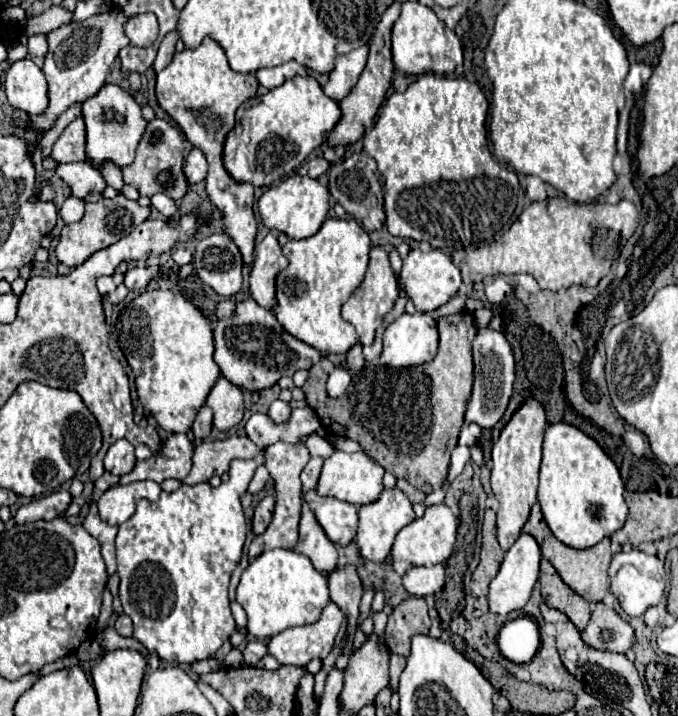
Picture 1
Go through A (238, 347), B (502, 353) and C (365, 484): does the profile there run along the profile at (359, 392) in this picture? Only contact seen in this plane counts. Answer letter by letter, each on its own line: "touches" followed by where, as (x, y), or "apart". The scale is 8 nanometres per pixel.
A: touches (315, 363)
B: touches (472, 374)
C: touches (374, 459)

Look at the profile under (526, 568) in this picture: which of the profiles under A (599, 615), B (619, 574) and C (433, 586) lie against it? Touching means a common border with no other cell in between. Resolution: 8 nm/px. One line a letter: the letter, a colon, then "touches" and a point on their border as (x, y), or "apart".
A: apart
B: apart
C: apart

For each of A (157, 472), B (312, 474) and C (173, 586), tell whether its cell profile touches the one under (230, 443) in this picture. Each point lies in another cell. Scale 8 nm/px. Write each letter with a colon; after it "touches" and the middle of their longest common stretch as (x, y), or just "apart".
A: touches (191, 463)
B: apart
C: touches (241, 458)

